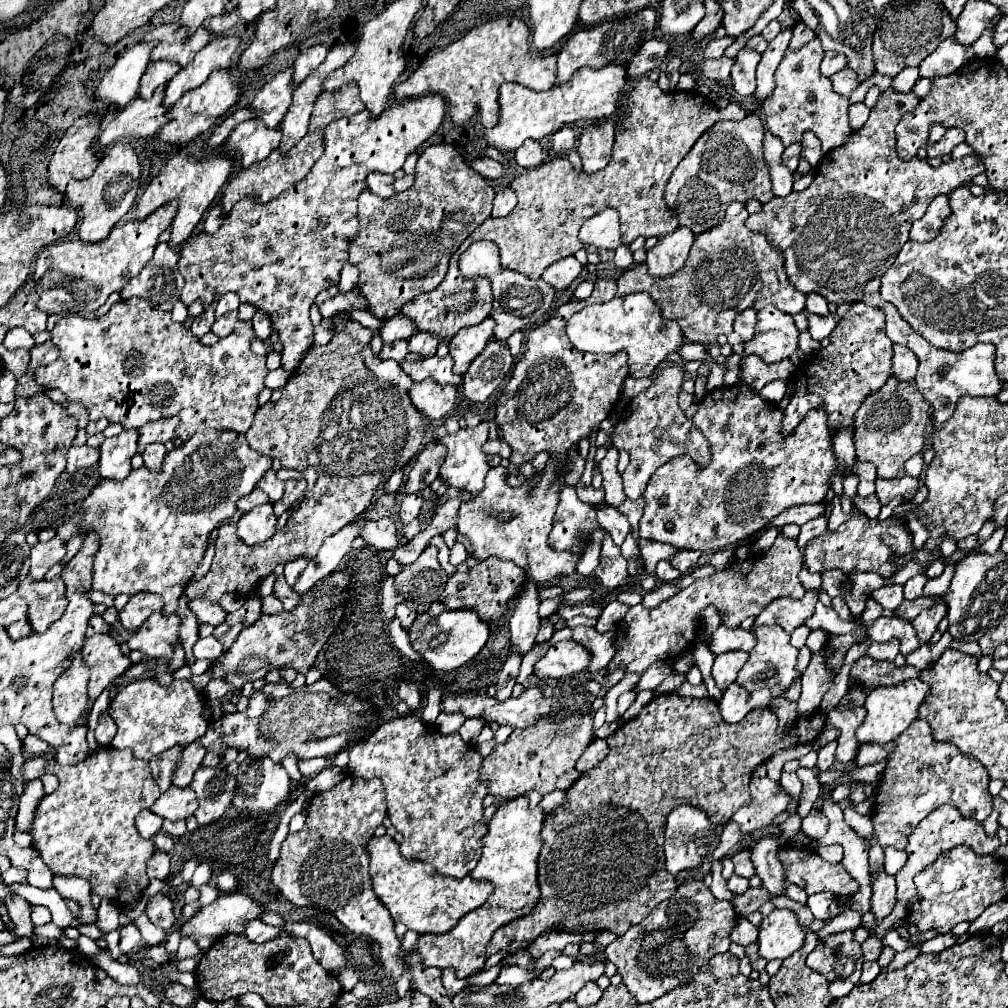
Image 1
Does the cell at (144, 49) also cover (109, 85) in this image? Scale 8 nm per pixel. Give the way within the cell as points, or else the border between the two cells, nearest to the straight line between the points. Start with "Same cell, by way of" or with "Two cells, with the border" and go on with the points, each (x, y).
Same cell, by way of (122, 67)

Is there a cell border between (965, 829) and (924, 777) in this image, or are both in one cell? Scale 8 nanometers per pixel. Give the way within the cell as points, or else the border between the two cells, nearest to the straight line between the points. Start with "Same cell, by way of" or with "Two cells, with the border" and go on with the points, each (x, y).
Two cells, with the border (915, 830), (916, 826), (928, 814), (931, 814), (936, 808), (944, 804), (957, 808), (959, 815), (962, 815), (964, 818), (983, 822)

